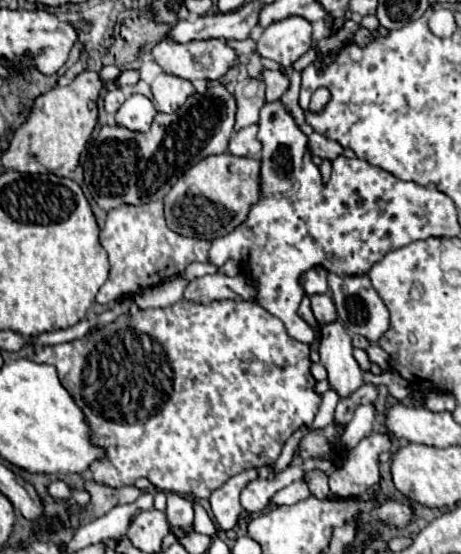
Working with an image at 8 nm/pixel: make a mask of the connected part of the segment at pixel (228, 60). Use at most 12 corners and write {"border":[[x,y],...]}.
{"border":[[225,40],[151,50],[163,72],[185,80],[219,80],[237,62]]}

